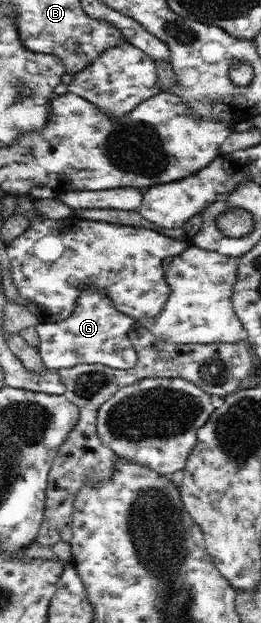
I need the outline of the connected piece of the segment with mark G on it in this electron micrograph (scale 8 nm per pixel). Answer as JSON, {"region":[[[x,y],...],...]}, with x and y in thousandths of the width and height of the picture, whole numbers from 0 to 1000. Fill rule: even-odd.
{"region":[[[337,456],[307,469],[287,494],[257,514],[215,518],[149,517],[138,522],[153,551],[153,554],[142,555],[142,562],[157,570],[157,578],[169,581],[172,589],[192,594],[268,591],[307,583],[383,583],[437,592],[498,592],[521,586],[525,567],[490,544],[490,531],[517,522],[513,510],[444,496],[444,491],[437,491],[429,482],[421,482],[421,475],[414,475],[398,465],[375,467],[375,459]]]}

